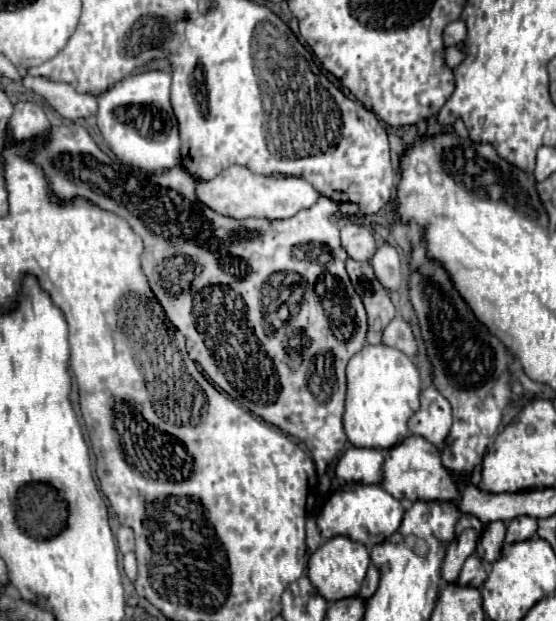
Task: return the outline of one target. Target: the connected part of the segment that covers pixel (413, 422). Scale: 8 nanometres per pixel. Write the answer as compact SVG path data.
M434 387L422 391L420 403L420 409L408 419L408 431L440 447L452 427L450 403Z

